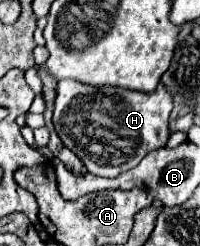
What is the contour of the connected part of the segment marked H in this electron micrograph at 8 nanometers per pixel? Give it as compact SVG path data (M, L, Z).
M59 81L55 89L53 127L67 149L71 149L89 173L119 177L135 167L149 151L167 145L173 95L159 85L153 93L127 91L119 87L83 87L75 81Z

